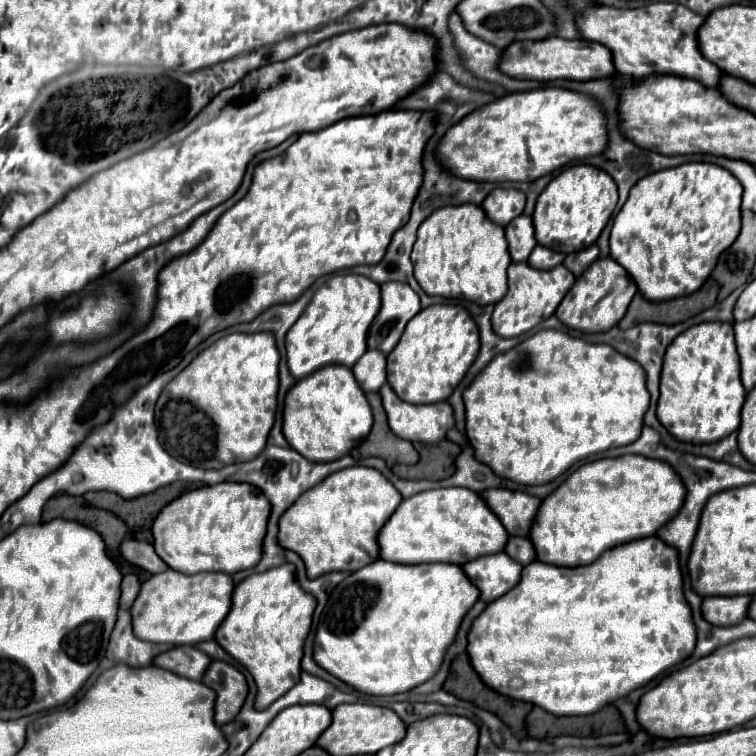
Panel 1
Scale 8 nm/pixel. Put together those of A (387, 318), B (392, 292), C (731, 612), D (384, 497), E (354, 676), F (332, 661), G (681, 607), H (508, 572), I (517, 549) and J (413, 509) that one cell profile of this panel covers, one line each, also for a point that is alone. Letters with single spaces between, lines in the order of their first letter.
A B
C
D
E F
G
H
I
J

